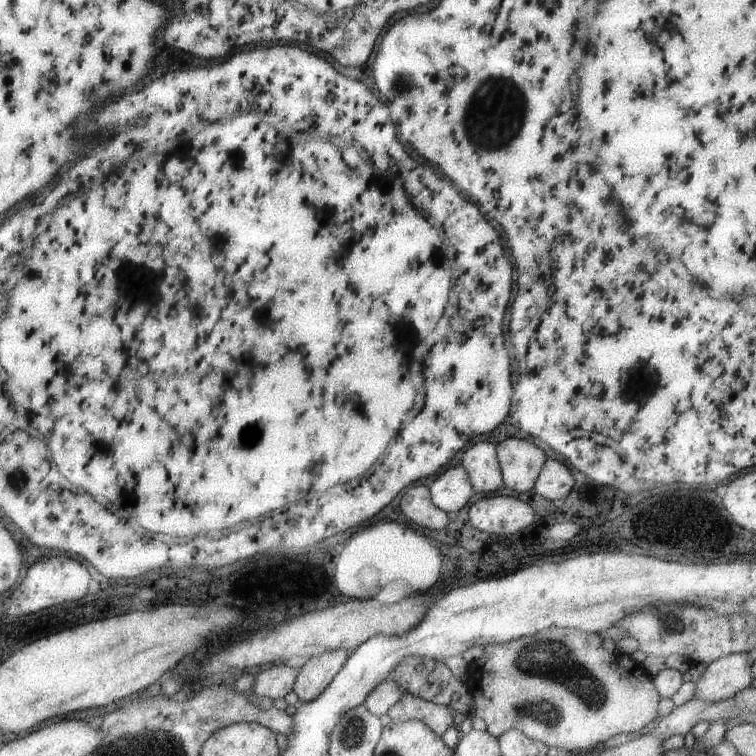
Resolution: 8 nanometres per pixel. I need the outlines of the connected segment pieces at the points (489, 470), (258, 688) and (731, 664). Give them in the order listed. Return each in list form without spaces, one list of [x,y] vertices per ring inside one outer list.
[[[480,442],[466,449],[461,464],[467,469],[476,492],[494,492],[505,486],[494,444]]]
[[[287,663],[272,666],[256,676],[256,685],[252,694],[254,697],[286,698],[295,691],[300,674],[302,674],[302,666],[288,666]]]
[[[748,652],[734,653],[711,662],[706,672],[696,682],[694,698],[702,700],[726,700],[736,696],[740,690],[751,686],[755,679]]]

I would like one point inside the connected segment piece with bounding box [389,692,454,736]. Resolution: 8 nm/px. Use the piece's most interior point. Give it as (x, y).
(411, 707)

